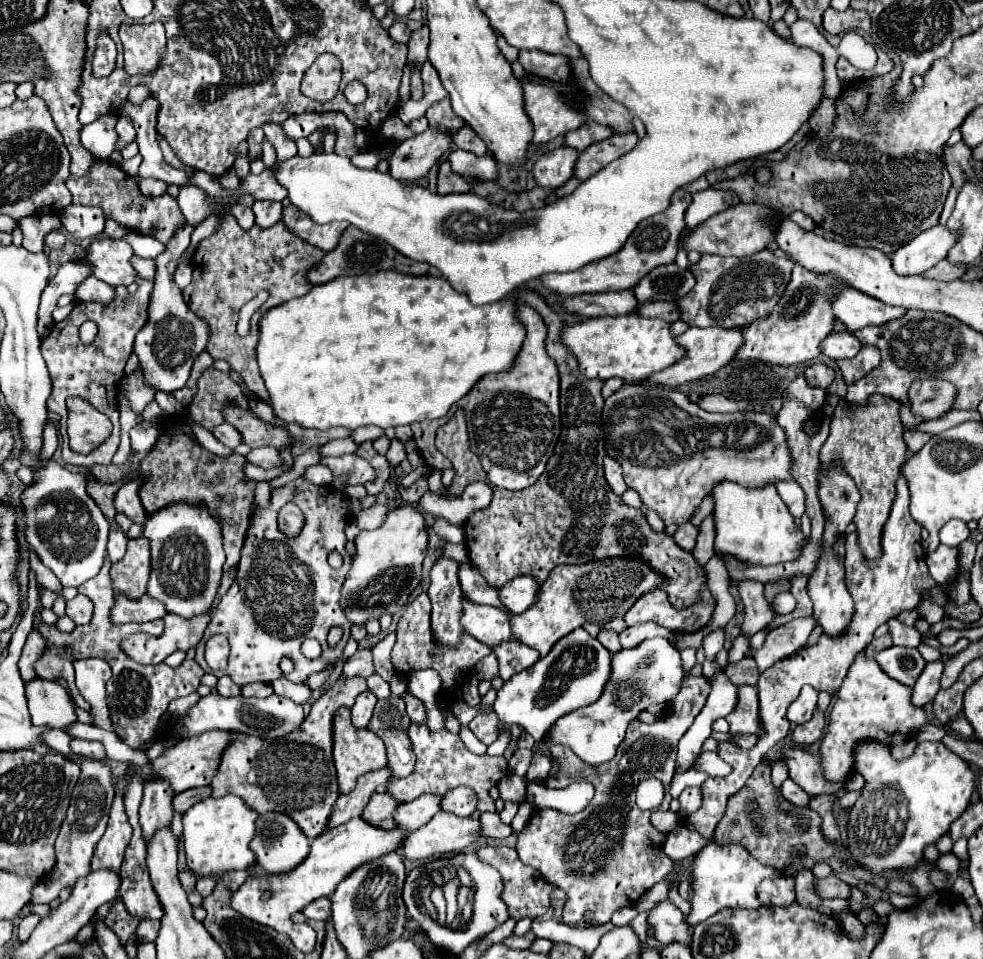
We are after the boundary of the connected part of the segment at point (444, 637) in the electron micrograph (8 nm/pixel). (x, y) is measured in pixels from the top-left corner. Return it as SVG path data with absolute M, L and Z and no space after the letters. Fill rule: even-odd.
M441 556L429 576L429 598L431 598L431 628L433 634L437 636L439 644L449 644L457 646L461 640L461 586L457 580L457 568L459 562Z

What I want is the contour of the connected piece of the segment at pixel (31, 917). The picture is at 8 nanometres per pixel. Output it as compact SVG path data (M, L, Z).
M34 912L28 914L20 923L18 928L18 939L21 943L28 940L37 924L41 921L39 915Z

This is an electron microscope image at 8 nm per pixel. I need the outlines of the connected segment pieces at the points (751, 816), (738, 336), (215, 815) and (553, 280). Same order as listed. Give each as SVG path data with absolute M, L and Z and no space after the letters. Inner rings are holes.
M759 764L753 770L753 774L749 776L747 784L729 798L725 816L715 830L715 840L719 844L741 844L761 864L773 866L777 870L785 870L797 852L801 856L805 854L805 856L813 858L815 862L835 856L837 848L823 838L819 826L821 826L821 816L815 810L811 810L809 806L797 810L797 808L789 806L787 802L783 802L779 790L771 786L769 766ZM803 818L809 820L807 826L801 826Z
M713 326L713 328L689 328L685 334L677 336L677 344L681 344L687 350L687 356L683 360L679 360L677 364L657 372L655 376L649 376L647 378L649 384L663 384L663 386L675 388L679 384L715 374L719 368L727 366L733 360L733 356L737 354L737 348L741 348L743 328L717 328L717 326Z
M237 796L207 798L183 814L183 842L187 852L187 866L199 876L221 876L231 870L247 870L255 864L249 848L253 840L257 812Z
M683 188L677 190L671 196L671 204L665 210L665 214L657 214L651 216L649 220L643 220L635 230L633 236L629 236L629 240L625 242L625 248L621 248L621 252L617 252L617 256L607 256L605 260L597 260L597 264L585 264L585 268L579 268L577 272L563 272L563 274L549 274L549 276L541 276L543 286L565 294L565 296L573 296L573 294L593 294L593 292L619 292L619 290L629 290L633 288L633 284L637 284L637 280L641 280L641 276L645 276L645 272L651 272L657 266L665 266L675 262L677 256L677 246L679 246L679 238L683 234L685 222L685 210L691 204L691 194L685 192Z

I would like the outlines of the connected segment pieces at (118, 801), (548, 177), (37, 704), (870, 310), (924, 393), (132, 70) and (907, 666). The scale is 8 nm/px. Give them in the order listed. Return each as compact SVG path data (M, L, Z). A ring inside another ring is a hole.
M115 796L113 806L111 806L111 818L109 818L103 838L99 840L99 844L95 848L91 868L93 870L109 868L109 870L119 872L123 852L125 852L129 840L131 840L131 824L127 822L123 796Z
M559 146L559 148L549 150L533 166L533 176L537 184L543 188L563 186L573 176L577 158L579 158L579 152L575 148Z
M33 678L25 682L25 694L33 724L49 724L51 728L67 728L77 720L69 694L51 680Z
M841 288L839 296L833 302L833 314L851 330L861 330L865 326L887 324L905 316L905 308L887 306L873 296L867 296L855 288Z
M939 378L915 382L909 388L913 412L923 416L925 420L935 420L945 412L949 412L953 396L955 396L955 386Z
M153 22L149 26L121 24L119 38L123 42L123 68L127 74L153 74L157 70L167 42L161 22Z
M891 646L875 656L883 672L897 682L905 686L913 686L919 678L921 670L925 668L923 656L915 648L903 648L903 646Z

